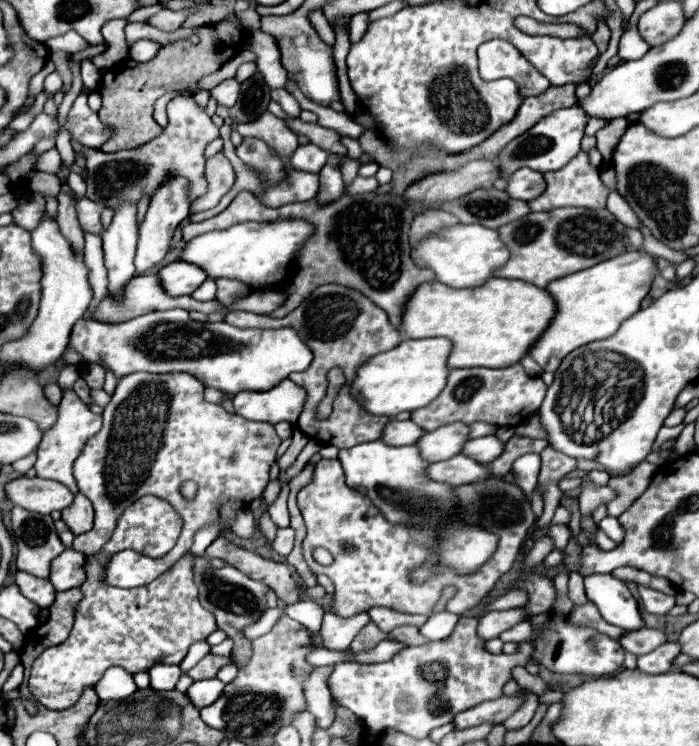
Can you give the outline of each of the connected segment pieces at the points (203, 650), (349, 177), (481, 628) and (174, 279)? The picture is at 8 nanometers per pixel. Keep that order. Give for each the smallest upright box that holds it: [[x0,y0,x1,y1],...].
[[180,640,210,672],[340,158,360,186],[478,608,526,642],[158,262,206,296]]

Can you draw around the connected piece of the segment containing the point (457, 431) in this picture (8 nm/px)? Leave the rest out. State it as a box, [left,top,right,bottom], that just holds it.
[416,422,468,462]

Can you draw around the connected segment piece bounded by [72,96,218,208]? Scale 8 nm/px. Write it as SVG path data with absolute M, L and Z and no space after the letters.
M176 96L168 104L168 126L162 130L160 136L150 140L148 144L134 148L134 150L118 150L106 154L102 150L86 148L72 142L76 152L86 154L86 168L88 168L88 192L86 196L100 206L118 208L122 202L138 202L144 194L152 196L154 190L164 182L170 174L180 174L190 180L190 198L198 198L206 192L204 180L204 150L206 146L218 138L218 128L206 114L202 106L196 104L192 96Z

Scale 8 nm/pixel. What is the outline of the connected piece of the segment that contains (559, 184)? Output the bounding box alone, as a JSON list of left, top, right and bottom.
[528,152,610,212]

